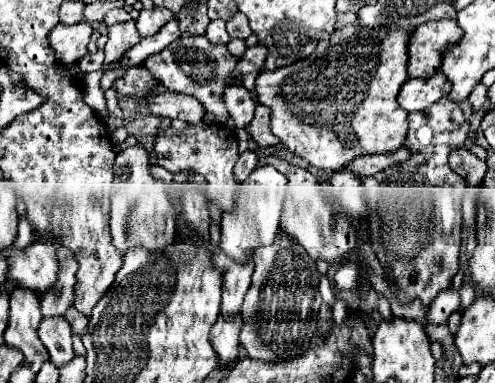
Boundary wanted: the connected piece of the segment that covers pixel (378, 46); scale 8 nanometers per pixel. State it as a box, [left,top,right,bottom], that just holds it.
[255,25,409,171]

